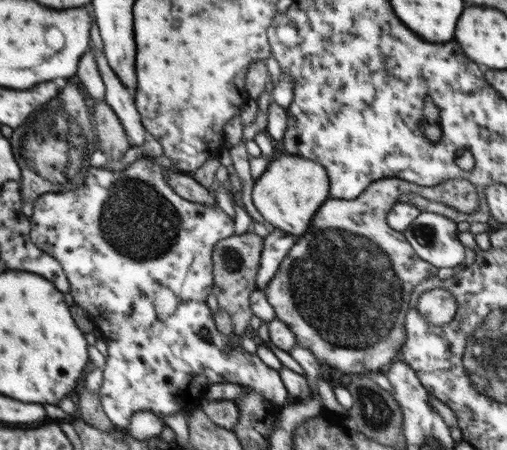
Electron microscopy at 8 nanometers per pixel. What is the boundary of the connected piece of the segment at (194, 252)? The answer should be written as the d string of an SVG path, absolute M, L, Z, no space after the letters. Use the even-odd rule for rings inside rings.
M150 157L137 159L136 162L130 164L128 169L124 170L107 170L90 166L83 173L85 179L78 192L72 194L70 192L46 193L33 202L34 213L30 221L32 222L32 241L43 251L46 251L46 254L53 255L63 264L65 274L69 277L71 287L69 292L73 296L74 302L86 310L87 316L101 332L101 338L108 346L108 357L105 358L105 366L101 369L103 379L97 395L106 416L113 422L114 426L122 429L127 428L130 417L135 412L152 411L158 416L170 416L170 414L176 414L180 410L191 412L201 403L202 392L210 385L218 383L239 384L257 391L258 394L280 407L287 404L288 391L280 373L266 366L266 363L262 362L258 355L248 353L242 347L231 349L226 346L226 336L216 330L214 320L212 320L212 312L206 306L206 298L212 292L212 251L217 242L234 234L234 220L222 208L218 208L217 204L205 205L182 198L168 183L166 176L169 172L168 168L156 166ZM203 328L209 331L209 341L204 340L201 336Z

